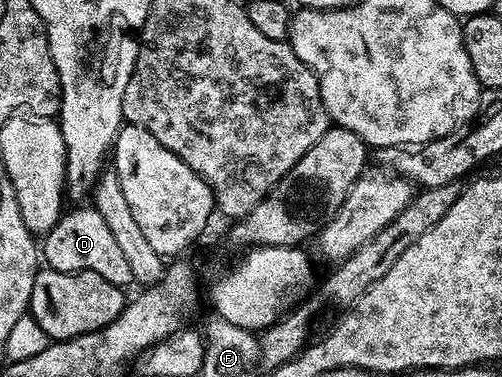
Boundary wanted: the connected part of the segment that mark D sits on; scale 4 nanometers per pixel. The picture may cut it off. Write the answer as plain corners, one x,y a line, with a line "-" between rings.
95,207
72,208
61,215
58,223
50,232
43,234
43,264
47,268
63,273
94,271
94,275
102,275
102,279
110,279
110,283
121,287
131,286
133,280
130,263
126,260
125,253
118,247
114,234
110,232
110,227
106,227
106,219
102,219
102,215
98,215

